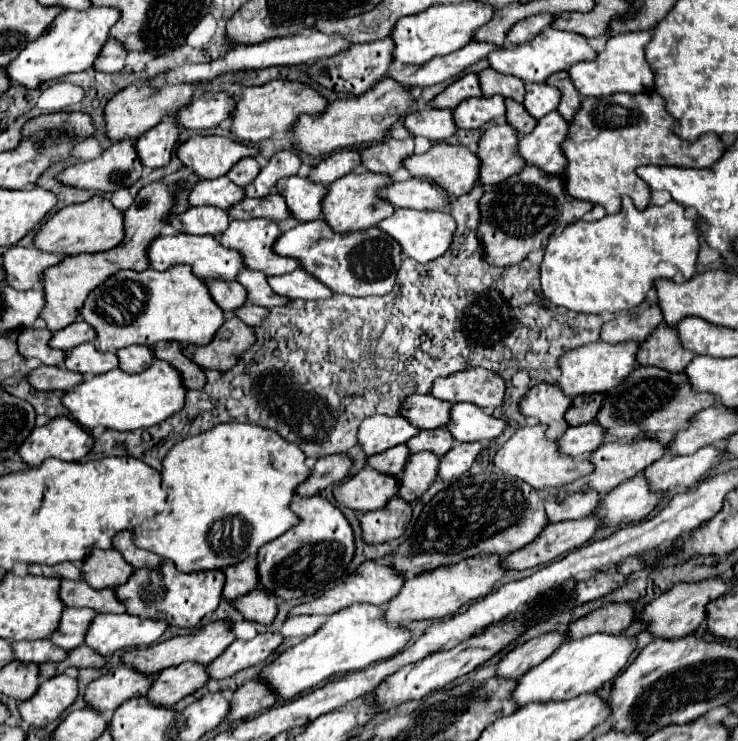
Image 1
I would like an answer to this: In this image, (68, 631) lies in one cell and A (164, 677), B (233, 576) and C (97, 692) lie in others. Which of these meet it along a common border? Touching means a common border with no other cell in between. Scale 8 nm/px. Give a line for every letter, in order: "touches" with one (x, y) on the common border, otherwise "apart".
A: apart
B: apart
C: apart

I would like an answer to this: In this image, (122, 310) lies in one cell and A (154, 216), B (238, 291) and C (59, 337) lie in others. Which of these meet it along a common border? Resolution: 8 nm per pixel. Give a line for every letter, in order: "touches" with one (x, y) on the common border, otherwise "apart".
A: touches (107, 279)
B: touches (213, 299)
C: touches (89, 325)

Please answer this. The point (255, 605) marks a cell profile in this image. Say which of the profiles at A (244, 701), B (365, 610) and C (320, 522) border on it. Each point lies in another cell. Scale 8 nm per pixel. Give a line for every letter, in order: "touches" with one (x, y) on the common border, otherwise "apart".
A: apart
B: apart
C: touches (269, 592)

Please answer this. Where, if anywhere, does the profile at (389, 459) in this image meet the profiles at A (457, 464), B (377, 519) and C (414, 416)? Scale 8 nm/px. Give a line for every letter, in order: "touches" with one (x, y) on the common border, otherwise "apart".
A: apart
B: apart
C: apart

